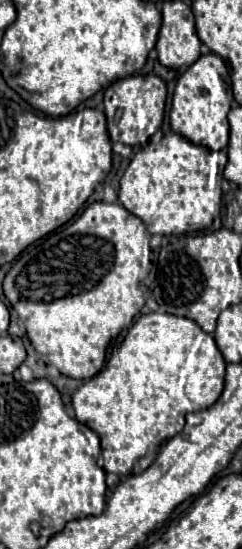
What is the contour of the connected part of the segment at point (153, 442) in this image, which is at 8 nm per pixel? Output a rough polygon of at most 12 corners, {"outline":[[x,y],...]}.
{"outline":[[142,314],[72,396],[102,468],[142,474],[224,390],[194,320]]}

